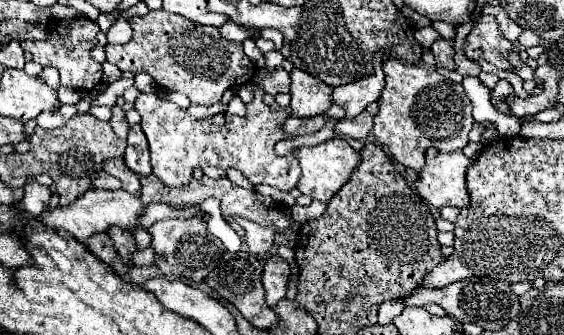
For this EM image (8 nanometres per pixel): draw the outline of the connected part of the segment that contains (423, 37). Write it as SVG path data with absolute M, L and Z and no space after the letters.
M425 26L425 28L417 28L415 38L419 40L419 44L421 44L423 48L431 48L431 44L433 44L437 38L441 38L441 36L439 36L439 32L437 32L433 26Z

